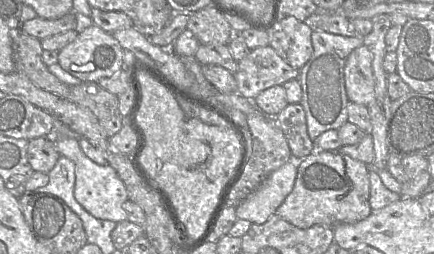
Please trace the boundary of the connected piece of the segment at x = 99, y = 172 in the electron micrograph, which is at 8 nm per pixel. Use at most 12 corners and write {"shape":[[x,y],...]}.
{"shape":[[45,137],[75,164],[74,197],[92,216],[120,223],[128,193],[75,138]]}

